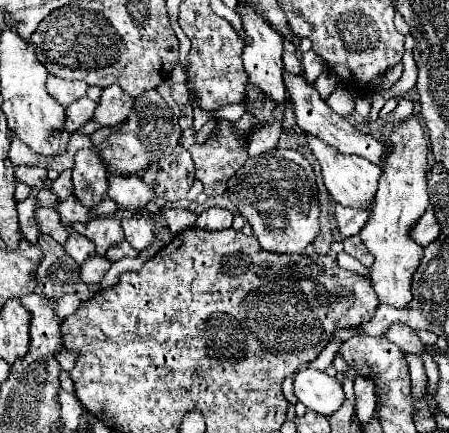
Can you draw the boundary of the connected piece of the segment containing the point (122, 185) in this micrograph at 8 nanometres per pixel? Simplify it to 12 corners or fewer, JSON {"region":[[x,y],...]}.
{"region":[[109,173],[109,193],[121,209],[145,207],[155,193],[137,173]]}

